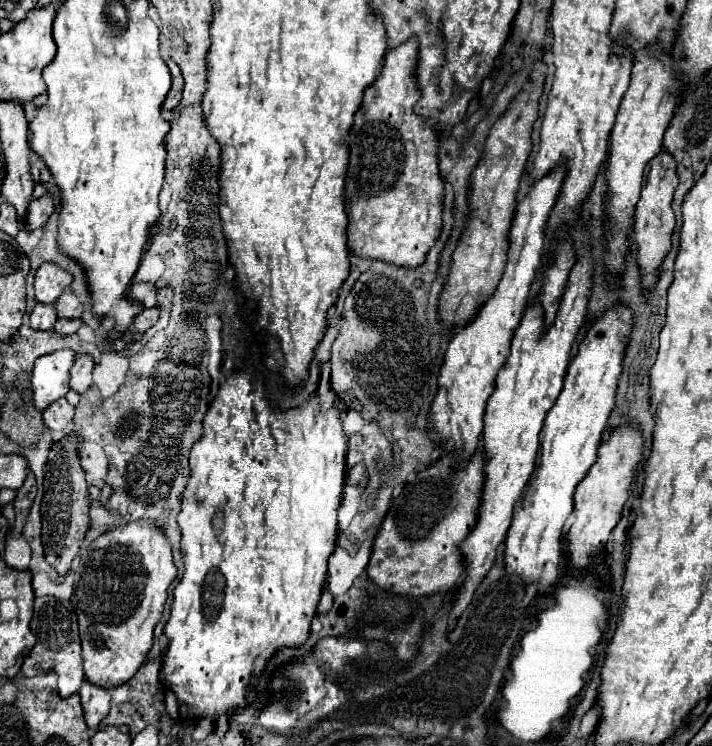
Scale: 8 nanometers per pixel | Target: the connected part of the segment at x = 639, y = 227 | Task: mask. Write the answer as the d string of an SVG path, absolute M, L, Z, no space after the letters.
M663 148L647 164L641 198L635 206L633 238L637 240L637 258L639 258L639 266L641 266L641 272L643 272L643 284L647 288L655 286L657 270L661 268L661 262L671 248L671 234L673 234L673 228L675 228L675 214L671 210L671 200L673 200L673 192L675 192L677 184L679 184L679 178L677 178L677 172L675 172L675 160L671 160L671 154Z

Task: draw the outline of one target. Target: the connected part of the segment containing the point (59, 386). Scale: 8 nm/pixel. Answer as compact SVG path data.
M67 350L51 352L35 360L33 368L33 400L39 410L45 410L51 402L63 398L69 392L69 372L75 362L75 354Z

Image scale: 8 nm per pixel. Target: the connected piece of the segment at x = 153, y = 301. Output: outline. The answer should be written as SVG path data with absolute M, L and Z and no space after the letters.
M153 282L147 284L133 284L129 290L129 302L137 302L143 308L151 308L157 306L157 298L155 298L157 290L153 286Z

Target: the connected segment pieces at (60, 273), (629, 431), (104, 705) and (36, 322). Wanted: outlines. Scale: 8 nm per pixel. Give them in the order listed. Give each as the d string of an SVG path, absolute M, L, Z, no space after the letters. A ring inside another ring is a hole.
M45 262L35 276L35 298L37 302L55 302L69 284L71 276L65 268L55 262Z
M637 422L621 424L615 428L607 442L599 448L599 458L587 472L587 476L579 482L575 490L575 524L569 530L569 552L575 566L585 568L589 564L589 556L599 552L615 524L621 520L623 504L629 498L631 484L635 480L635 472L639 464L643 462L643 450L645 450L645 438L641 432L641 426Z
M85 680L79 690L83 712L85 712L85 722L89 728L95 728L109 712L109 702L111 702L111 692L105 688L99 688Z
M37 304L31 312L31 328L35 330L51 330L57 322L53 304Z

